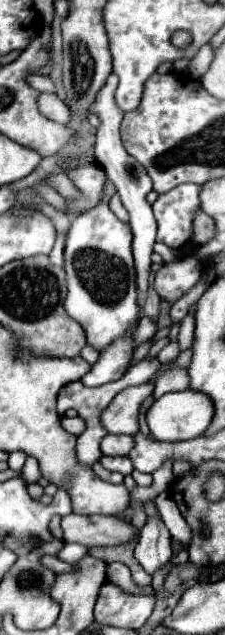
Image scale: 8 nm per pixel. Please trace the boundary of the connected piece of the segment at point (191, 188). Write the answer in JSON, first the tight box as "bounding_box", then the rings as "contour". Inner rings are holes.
{"bounding_box":[153,183,199,249],"contour":[[[193,183],[177,185],[153,203],[153,213],[157,219],[157,241],[179,249],[193,235],[193,215],[199,209],[199,189]]]}

